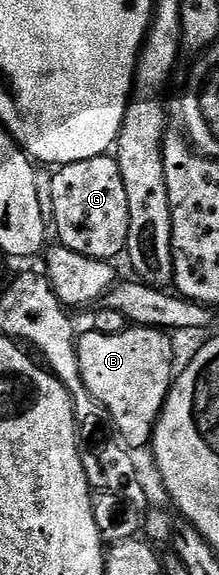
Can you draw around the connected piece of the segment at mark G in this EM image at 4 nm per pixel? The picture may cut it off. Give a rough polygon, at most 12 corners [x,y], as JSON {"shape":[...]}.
{"shape":[[114,157],[58,167],[53,230],[81,256],[127,248],[129,200]]}

